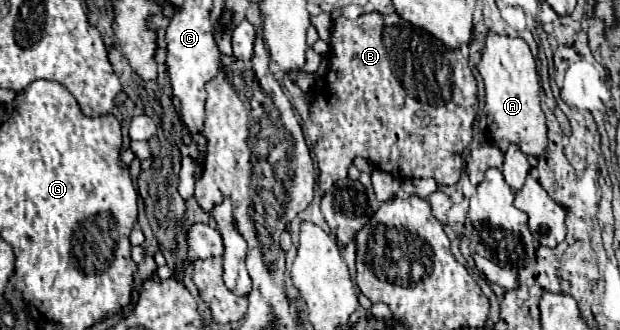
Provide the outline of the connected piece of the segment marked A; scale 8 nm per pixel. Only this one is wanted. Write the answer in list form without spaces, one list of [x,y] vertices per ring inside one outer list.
[[[487,32],[477,68],[485,84],[485,106],[479,117],[479,128],[487,142],[503,152],[509,144],[517,144],[523,154],[541,156],[547,146],[547,126],[539,104],[541,84],[537,64],[527,42],[521,38]]]

